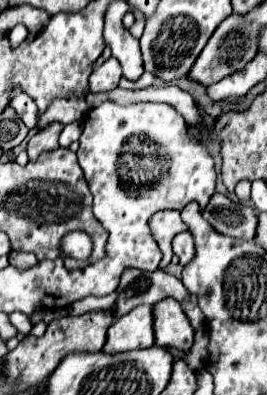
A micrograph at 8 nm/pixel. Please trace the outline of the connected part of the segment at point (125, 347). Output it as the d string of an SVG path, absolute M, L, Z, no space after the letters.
M140 305L110 325L108 339L102 347L102 351L104 353L122 353L122 351L146 349L152 345L154 345L152 307Z

